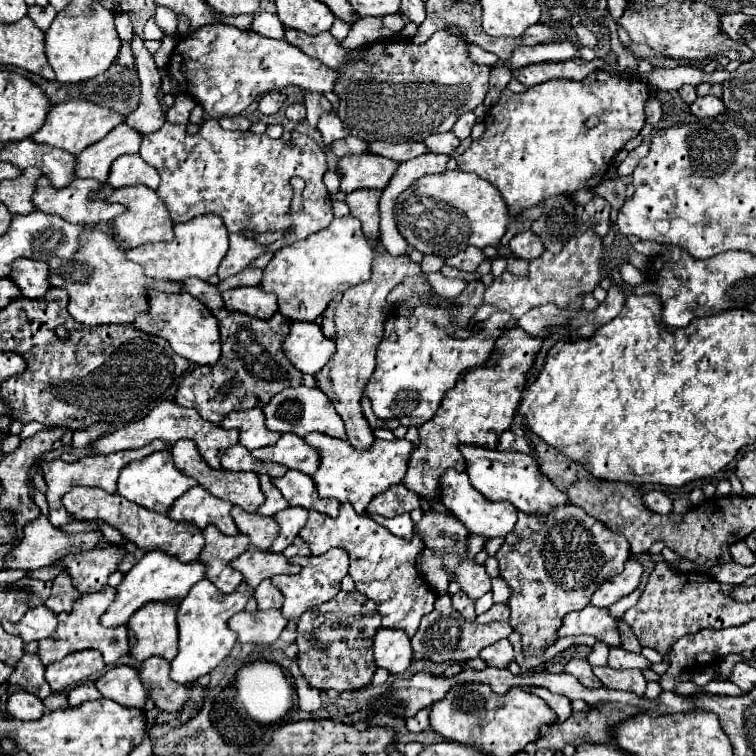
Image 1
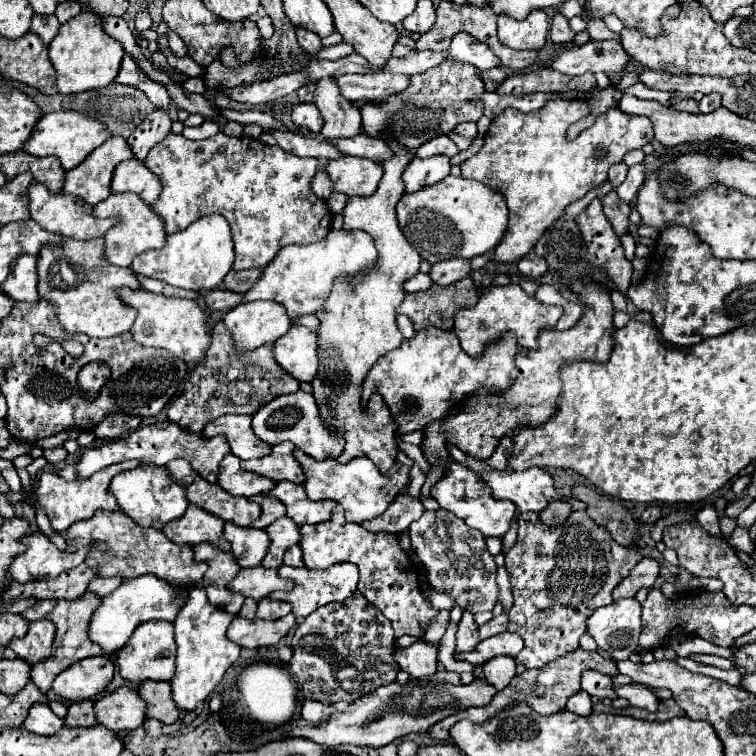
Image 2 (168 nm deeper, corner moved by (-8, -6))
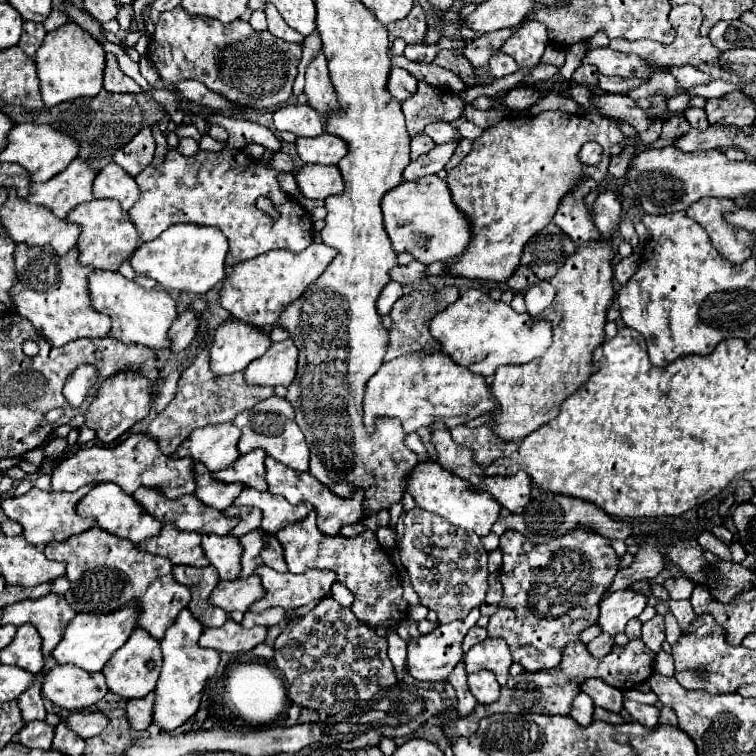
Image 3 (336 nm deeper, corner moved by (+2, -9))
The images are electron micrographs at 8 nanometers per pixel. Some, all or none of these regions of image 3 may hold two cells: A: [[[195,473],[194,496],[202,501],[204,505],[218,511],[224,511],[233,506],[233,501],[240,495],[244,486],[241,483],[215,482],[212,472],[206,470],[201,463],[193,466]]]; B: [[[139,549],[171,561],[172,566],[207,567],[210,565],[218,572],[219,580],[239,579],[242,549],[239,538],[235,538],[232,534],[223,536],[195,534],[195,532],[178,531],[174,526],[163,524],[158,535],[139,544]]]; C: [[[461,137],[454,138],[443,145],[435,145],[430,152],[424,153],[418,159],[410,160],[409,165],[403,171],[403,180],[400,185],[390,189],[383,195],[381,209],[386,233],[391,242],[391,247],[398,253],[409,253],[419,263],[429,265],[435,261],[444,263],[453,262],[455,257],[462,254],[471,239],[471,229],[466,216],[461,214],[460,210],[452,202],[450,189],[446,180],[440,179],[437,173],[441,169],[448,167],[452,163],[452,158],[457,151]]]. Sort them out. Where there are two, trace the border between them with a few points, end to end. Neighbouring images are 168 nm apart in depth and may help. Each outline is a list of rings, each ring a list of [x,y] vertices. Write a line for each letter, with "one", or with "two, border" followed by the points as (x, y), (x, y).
A: one
B: two, border (201, 534), (201, 550), (209, 564)
C: two, border (436, 174), (425, 174), (414, 180), (402, 180)

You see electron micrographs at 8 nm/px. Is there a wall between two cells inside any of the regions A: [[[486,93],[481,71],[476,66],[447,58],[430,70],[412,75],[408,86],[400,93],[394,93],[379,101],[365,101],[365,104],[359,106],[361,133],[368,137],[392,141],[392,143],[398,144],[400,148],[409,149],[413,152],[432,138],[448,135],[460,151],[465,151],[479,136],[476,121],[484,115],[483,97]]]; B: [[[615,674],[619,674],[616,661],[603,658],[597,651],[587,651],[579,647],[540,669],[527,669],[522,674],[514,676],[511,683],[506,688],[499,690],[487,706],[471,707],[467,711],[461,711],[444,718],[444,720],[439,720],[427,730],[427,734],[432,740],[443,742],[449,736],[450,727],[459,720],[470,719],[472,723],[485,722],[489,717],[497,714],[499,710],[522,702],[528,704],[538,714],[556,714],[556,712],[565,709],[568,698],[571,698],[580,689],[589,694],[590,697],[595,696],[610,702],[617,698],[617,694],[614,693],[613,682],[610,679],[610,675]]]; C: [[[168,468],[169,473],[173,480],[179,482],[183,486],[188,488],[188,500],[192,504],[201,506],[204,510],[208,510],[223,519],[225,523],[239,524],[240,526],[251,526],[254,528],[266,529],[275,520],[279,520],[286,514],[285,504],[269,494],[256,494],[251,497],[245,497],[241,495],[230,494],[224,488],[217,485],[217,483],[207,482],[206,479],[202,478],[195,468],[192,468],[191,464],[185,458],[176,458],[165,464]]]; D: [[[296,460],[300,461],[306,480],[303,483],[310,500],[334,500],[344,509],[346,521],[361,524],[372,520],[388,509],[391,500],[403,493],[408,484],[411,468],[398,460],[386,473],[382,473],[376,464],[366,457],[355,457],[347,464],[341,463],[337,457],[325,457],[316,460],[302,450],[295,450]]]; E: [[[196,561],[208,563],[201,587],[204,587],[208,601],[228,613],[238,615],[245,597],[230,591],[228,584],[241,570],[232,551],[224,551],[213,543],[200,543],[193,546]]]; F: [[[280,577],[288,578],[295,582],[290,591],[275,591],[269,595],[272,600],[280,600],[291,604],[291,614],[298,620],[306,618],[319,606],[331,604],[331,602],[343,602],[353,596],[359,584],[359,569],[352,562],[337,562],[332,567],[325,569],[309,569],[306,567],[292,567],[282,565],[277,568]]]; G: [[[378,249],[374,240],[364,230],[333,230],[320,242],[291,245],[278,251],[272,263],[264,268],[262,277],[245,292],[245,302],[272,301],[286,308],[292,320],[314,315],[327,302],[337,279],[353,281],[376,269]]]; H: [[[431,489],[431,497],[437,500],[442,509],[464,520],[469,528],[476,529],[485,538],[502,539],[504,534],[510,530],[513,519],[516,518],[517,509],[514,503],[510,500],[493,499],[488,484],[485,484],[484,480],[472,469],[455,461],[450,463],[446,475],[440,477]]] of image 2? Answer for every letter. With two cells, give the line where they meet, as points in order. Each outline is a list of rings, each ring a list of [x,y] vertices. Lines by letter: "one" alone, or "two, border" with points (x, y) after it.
A: two, border (475, 122), (463, 121), (446, 134)
B: two, border (609, 675), (589, 668), (580, 676), (581, 688)
C: two, border (252, 499), (260, 505), (261, 511), (260, 515), (251, 525)
D: one
E: one
F: one
G: one
H: one

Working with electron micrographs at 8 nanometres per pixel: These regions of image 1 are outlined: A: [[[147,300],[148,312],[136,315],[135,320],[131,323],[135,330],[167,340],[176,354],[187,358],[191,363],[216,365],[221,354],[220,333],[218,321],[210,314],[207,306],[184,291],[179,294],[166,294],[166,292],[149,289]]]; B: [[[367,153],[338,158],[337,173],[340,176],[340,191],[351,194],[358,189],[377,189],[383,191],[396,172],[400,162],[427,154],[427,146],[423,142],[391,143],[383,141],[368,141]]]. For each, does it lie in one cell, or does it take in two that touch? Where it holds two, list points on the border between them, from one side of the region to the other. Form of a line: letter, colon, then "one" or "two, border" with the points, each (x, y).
A: one
B: two, border (367, 153), (383, 155), (398, 163)

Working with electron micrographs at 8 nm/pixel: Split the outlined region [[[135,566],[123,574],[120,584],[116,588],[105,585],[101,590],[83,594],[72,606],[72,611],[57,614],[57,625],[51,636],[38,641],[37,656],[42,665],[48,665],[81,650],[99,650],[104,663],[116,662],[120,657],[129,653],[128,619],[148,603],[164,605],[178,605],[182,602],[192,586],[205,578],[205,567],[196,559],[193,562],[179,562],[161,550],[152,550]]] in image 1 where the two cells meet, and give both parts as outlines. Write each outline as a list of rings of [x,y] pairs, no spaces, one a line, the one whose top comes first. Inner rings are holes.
[[[152,550],[143,555],[129,572],[123,574],[120,584],[116,586],[114,600],[99,618],[102,626],[117,628],[127,625],[128,619],[148,603],[178,605],[188,595],[192,586],[205,578],[205,567],[198,559],[188,563],[179,562],[161,550]]]
[[[105,585],[101,590],[89,594],[83,594],[72,606],[72,611],[57,614],[57,625],[51,636],[38,641],[37,656],[42,661],[42,665],[48,665],[64,658],[67,654],[73,654],[81,650],[99,650],[103,656],[104,663],[116,662],[120,657],[129,653],[128,627],[123,625],[117,628],[107,628],[99,624],[99,618],[112,603],[116,595],[116,590]]]

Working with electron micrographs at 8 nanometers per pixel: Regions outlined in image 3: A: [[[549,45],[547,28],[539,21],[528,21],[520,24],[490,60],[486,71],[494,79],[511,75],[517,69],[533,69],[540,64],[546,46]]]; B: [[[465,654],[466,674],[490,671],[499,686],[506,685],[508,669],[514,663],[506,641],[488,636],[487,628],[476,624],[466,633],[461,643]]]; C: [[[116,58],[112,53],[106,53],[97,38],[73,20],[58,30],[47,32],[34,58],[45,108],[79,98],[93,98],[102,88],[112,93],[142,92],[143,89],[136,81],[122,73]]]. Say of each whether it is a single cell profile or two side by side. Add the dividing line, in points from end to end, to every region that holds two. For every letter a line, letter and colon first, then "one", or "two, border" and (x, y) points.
A: two, border (501, 49), (517, 64), (518, 68)
B: two, border (488, 637), (480, 642), (476, 642), (466, 654)
C: two, border (107, 53), (104, 56), (103, 87)

